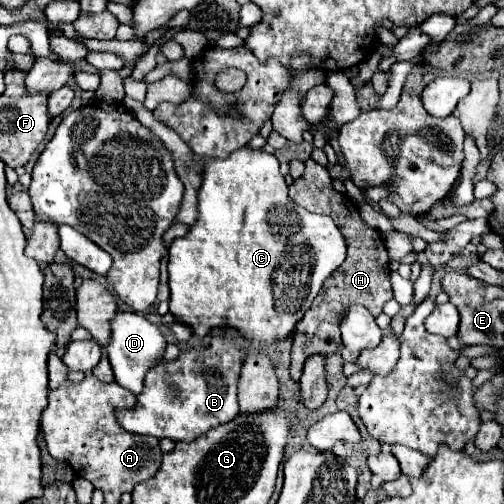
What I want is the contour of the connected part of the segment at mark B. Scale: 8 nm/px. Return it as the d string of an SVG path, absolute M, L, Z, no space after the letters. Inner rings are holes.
M222 329L222 333L214 331L214 335L212 335L212 343L208 347L184 349L178 355L178 359L168 361L168 363L160 363L154 369L150 369L146 373L146 379L144 379L144 391L140 395L136 395L136 405L130 407L130 409L116 409L118 423L126 431L132 431L132 433L138 433L138 435L152 435L152 437L158 437L158 439L168 437L172 441L192 441L192 439L204 435L210 427L232 421L240 411L238 409L238 397L236 397L236 393L238 393L236 383L238 383L240 369L242 369L242 363L244 363L244 353L236 347L234 339L228 339L224 335L224 329ZM170 383L176 385L180 389L180 393L178 393L178 399L174 399L174 403L170 405L172 413L166 413L166 385L170 385Z

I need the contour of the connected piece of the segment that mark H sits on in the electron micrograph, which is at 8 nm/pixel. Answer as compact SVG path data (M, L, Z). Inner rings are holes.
M306 161L304 175L290 185L290 197L294 203L302 205L308 211L330 215L338 225L338 229L342 231L348 247L346 261L336 269L336 273L332 273L330 279L326 279L312 307L304 313L302 321L294 329L296 333L294 333L294 345L292 345L290 375L294 381L298 381L302 375L302 365L310 355L336 353L336 347L340 343L340 319L344 317L346 309L350 305L364 305L374 317L378 317L382 313L384 303L392 299L392 287L390 287L388 251L382 241L382 235L376 229L370 229L362 221L358 207L354 207L348 197L344 197L332 187L332 177L326 167L318 165L316 161Z

